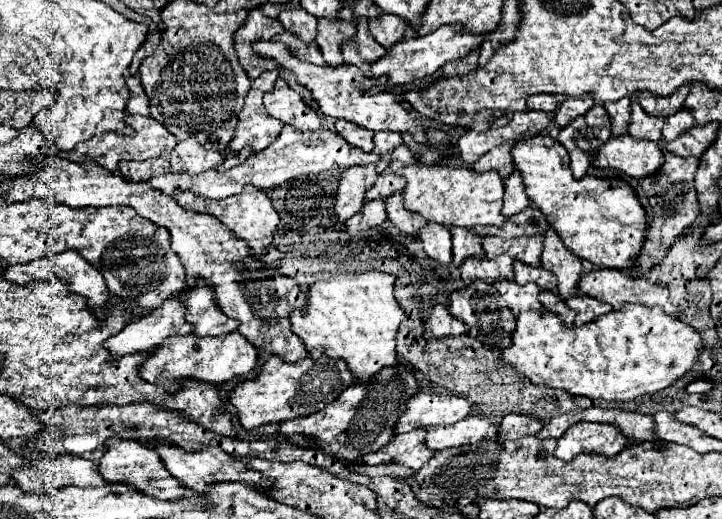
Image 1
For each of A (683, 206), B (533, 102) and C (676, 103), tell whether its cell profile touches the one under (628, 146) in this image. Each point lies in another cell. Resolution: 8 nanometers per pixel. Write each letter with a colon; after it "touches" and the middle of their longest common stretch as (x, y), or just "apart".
A: touches (657, 168)
B: apart
C: apart

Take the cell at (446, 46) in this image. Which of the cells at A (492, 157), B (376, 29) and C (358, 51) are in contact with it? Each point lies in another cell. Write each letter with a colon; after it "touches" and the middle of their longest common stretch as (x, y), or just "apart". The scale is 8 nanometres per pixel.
A: apart
B: touches (396, 42)
C: touches (374, 61)

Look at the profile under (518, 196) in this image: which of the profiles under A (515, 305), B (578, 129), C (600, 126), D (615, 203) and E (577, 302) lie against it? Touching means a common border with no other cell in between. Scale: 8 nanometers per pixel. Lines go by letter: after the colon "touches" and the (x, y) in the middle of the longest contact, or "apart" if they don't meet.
A: apart
B: apart
C: apart
D: touches (524, 184)
E: apart

